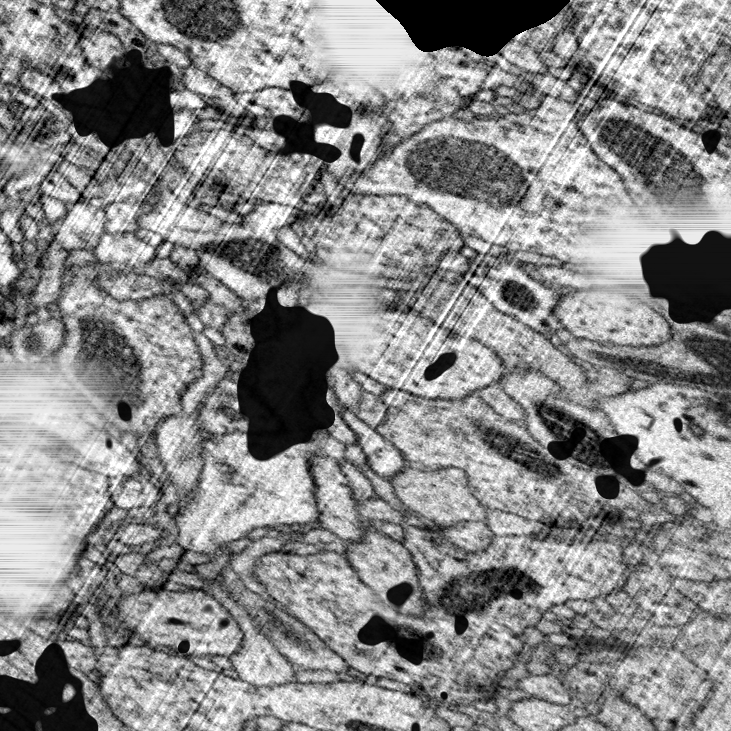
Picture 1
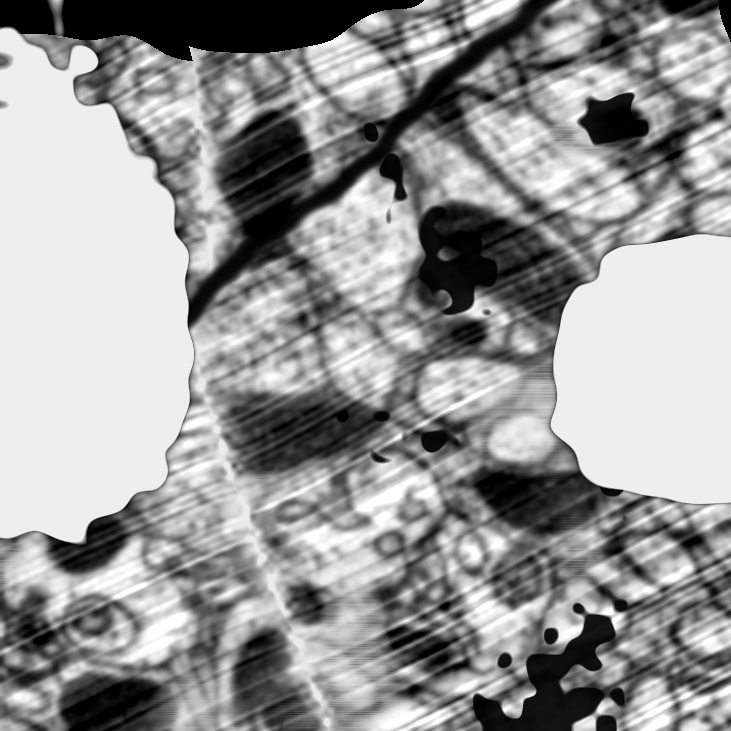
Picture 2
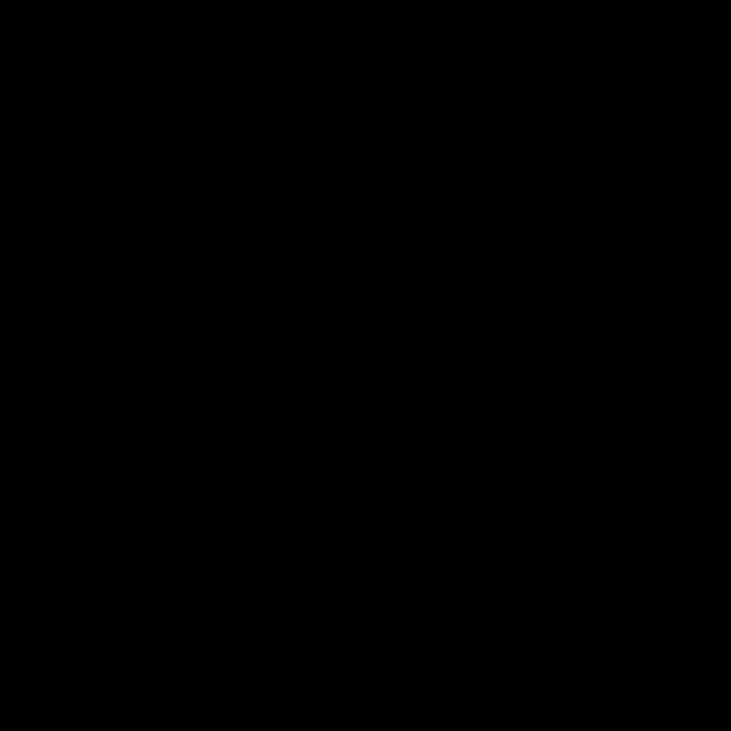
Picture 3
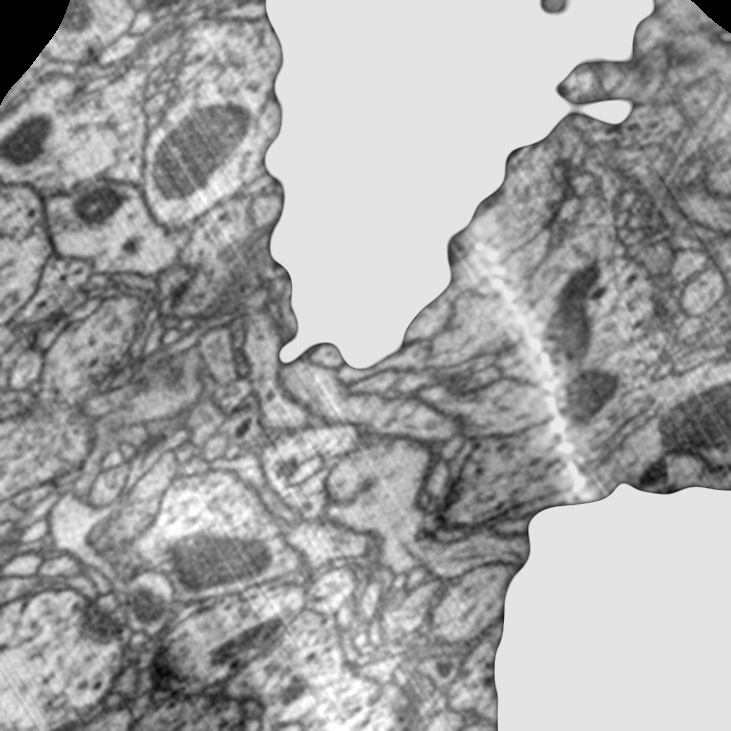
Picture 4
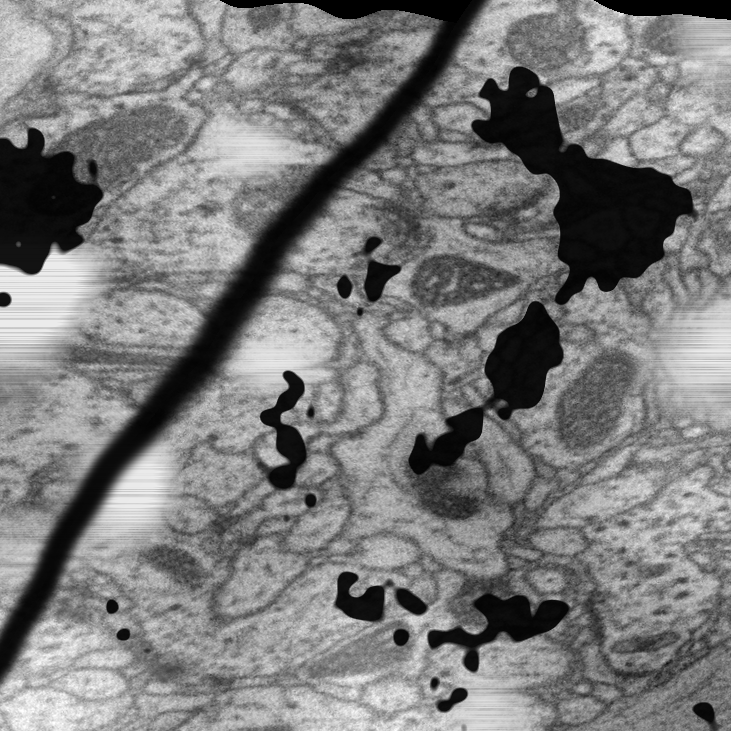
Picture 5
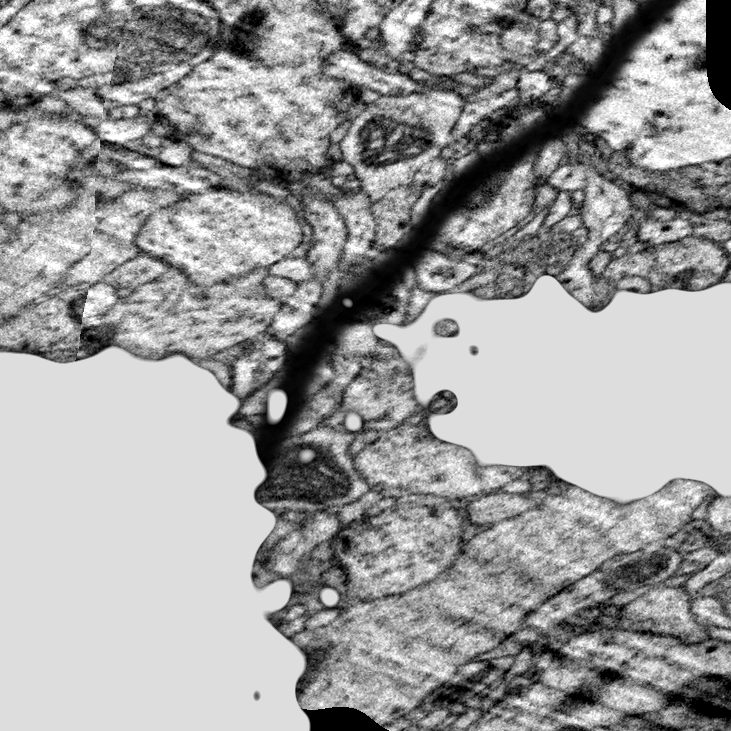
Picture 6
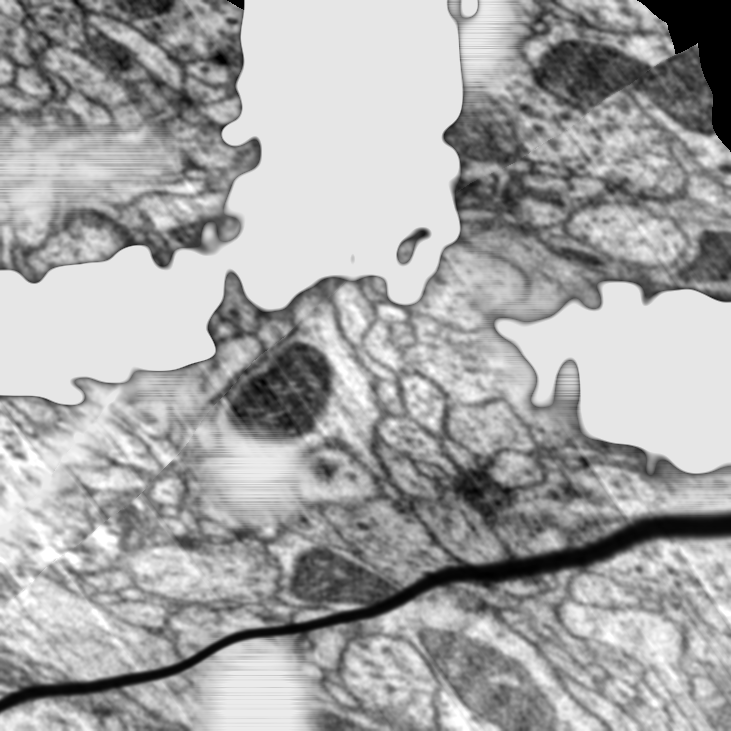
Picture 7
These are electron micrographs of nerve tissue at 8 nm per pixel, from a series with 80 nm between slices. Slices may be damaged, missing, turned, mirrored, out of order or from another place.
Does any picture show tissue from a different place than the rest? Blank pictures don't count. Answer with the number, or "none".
2

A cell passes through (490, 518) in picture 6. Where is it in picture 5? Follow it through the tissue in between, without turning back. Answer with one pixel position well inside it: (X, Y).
(575, 710)

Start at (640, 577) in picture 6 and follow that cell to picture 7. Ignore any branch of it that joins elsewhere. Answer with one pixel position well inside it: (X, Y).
(3, 673)

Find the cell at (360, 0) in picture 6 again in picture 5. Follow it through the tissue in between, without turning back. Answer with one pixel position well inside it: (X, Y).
(444, 154)

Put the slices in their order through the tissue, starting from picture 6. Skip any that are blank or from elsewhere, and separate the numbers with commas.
6, 7, 5, 1, 4

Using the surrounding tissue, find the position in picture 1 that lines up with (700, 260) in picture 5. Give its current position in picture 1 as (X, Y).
(29, 196)

